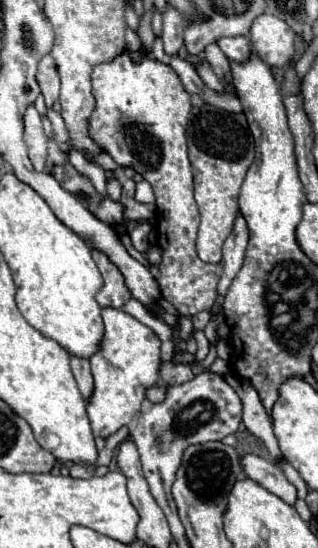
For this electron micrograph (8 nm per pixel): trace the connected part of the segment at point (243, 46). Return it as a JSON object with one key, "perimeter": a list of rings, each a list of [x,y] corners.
{"perimeter":[[[221,37],[217,39],[219,49],[231,59],[231,61],[245,61],[251,53],[251,45],[247,37]]]}

